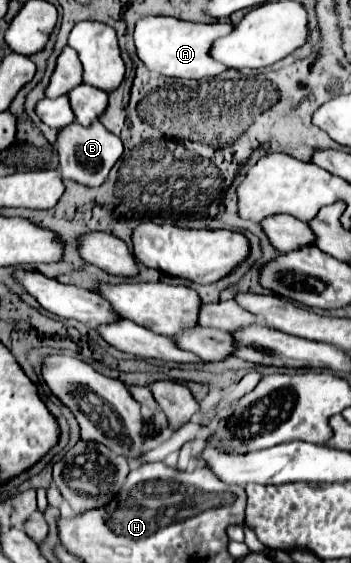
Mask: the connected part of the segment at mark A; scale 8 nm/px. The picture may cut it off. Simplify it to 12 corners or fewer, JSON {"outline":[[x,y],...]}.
{"outline":[[145,17],[135,47],[149,71],[212,79],[209,51],[231,23]]}

